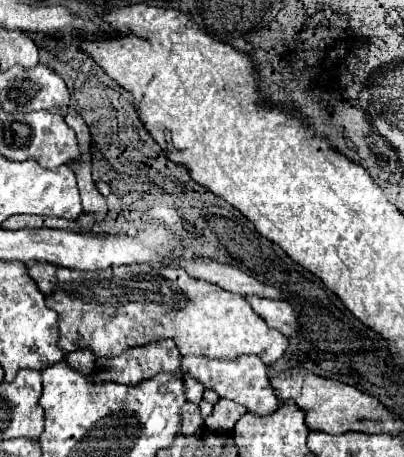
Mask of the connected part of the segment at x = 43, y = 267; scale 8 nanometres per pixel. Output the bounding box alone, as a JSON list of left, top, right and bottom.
[28,262,58,296]

